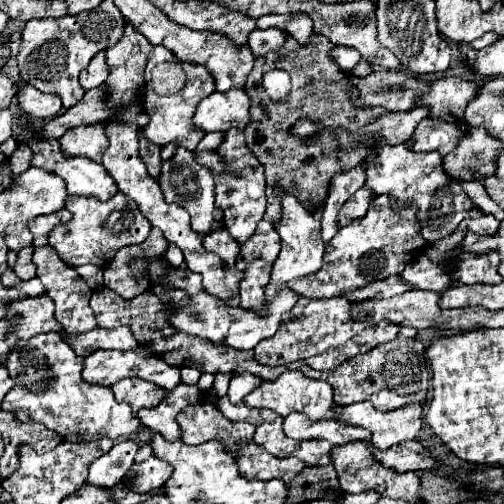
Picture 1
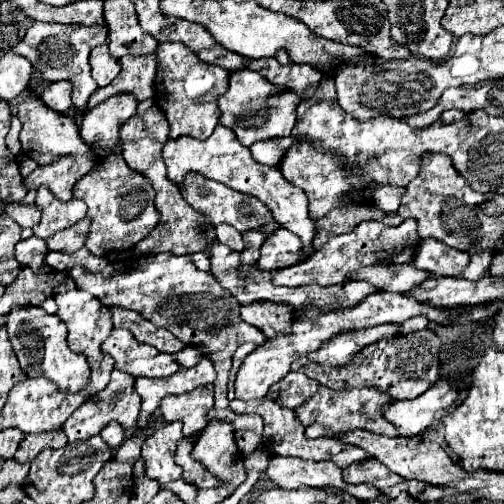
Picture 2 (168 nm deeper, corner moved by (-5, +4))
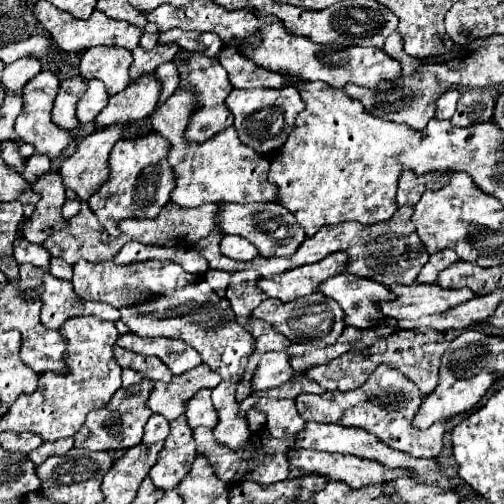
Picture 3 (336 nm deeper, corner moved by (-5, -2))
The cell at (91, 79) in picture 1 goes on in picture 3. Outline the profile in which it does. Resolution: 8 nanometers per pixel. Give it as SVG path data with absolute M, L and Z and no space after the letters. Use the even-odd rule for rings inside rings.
M91 48L87 52L83 52L81 56L81 64L79 64L79 72L83 78L97 78L105 84L107 94L119 94L123 92L129 84L129 66L133 62L131 52L127 50L103 50L99 48Z

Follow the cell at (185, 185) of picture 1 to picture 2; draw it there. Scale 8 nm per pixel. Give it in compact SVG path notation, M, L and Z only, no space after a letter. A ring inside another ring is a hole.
M189 172L183 178L179 192L187 200L187 204L193 206L199 214L203 214L209 220L209 224L213 224L213 226L219 226L219 224L225 222L225 224L237 228L239 232L245 232L245 230L251 230L251 228L263 228L265 234L271 234L279 226L279 224L275 224L269 208L261 200L257 200L255 196L249 196L249 194L235 192L235 190L227 188L225 184L219 184L219 182L213 182L205 176L201 176L199 172Z

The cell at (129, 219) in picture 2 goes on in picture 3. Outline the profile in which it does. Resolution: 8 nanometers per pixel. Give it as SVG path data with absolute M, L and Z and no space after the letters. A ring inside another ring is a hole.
M147 132L139 138L125 138L115 144L109 158L111 178L87 202L103 226L103 242L111 242L115 236L119 236L119 220L155 218L159 210L169 202L169 194L175 188L175 172L167 160L169 150L171 144L155 132Z

